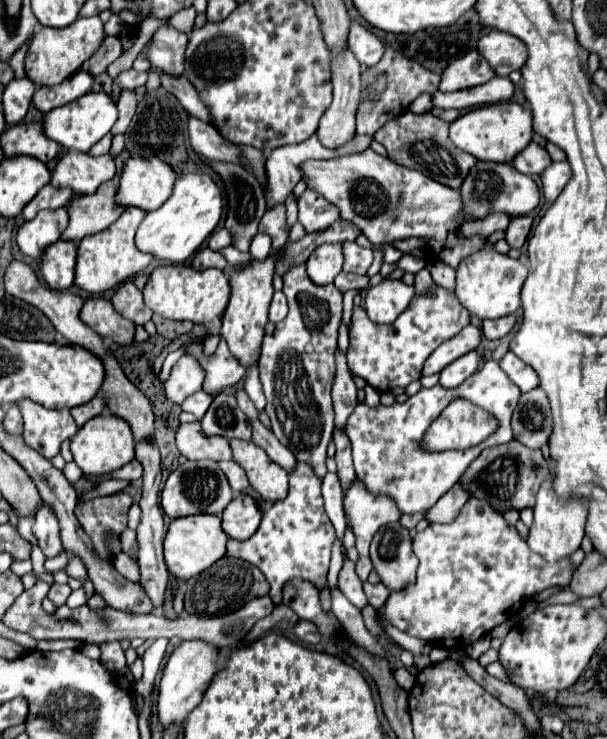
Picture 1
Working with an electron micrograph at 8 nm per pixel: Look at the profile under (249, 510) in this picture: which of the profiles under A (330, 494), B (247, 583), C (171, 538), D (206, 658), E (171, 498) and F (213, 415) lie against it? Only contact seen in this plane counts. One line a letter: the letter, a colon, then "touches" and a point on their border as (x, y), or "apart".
A: apart
B: apart
C: touches (222, 528)
D: apart
E: touches (226, 505)
F: apart

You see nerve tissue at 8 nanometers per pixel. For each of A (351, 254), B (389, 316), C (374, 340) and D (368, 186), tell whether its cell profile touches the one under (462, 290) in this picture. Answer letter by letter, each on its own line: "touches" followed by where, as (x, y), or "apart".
A: apart
B: apart
C: touches (462, 304)
D: touches (468, 256)

